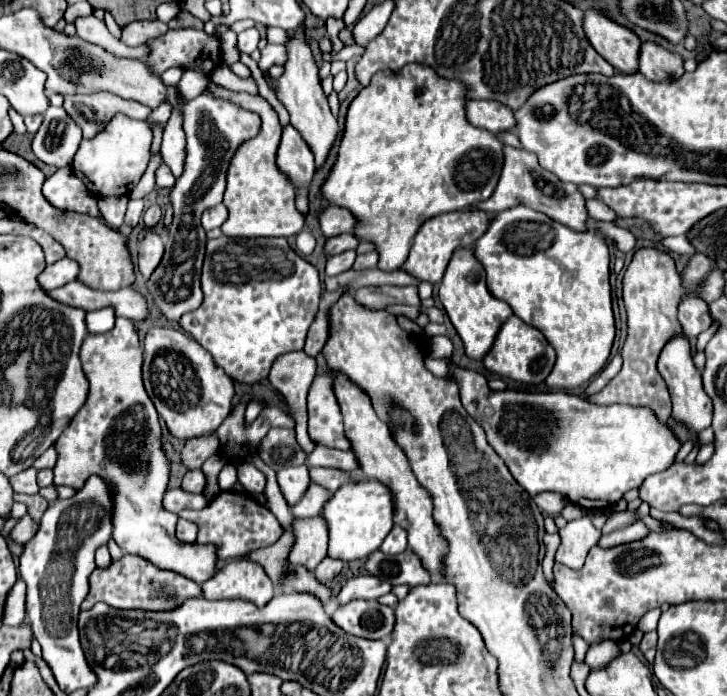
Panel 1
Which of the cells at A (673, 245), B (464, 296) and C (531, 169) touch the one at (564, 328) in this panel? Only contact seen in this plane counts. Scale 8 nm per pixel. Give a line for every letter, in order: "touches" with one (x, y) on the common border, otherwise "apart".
A: apart
B: touches (486, 283)
C: touches (544, 214)

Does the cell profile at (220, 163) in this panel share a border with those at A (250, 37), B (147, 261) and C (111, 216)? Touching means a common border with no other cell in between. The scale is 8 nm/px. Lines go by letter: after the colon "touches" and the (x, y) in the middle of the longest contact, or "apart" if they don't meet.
A: apart
B: touches (159, 260)
C: apart

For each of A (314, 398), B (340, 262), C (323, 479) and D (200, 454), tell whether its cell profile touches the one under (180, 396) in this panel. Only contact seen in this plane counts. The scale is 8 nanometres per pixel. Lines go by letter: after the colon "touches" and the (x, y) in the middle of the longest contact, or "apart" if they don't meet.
A: apart
B: apart
C: apart
D: touches (200, 437)

